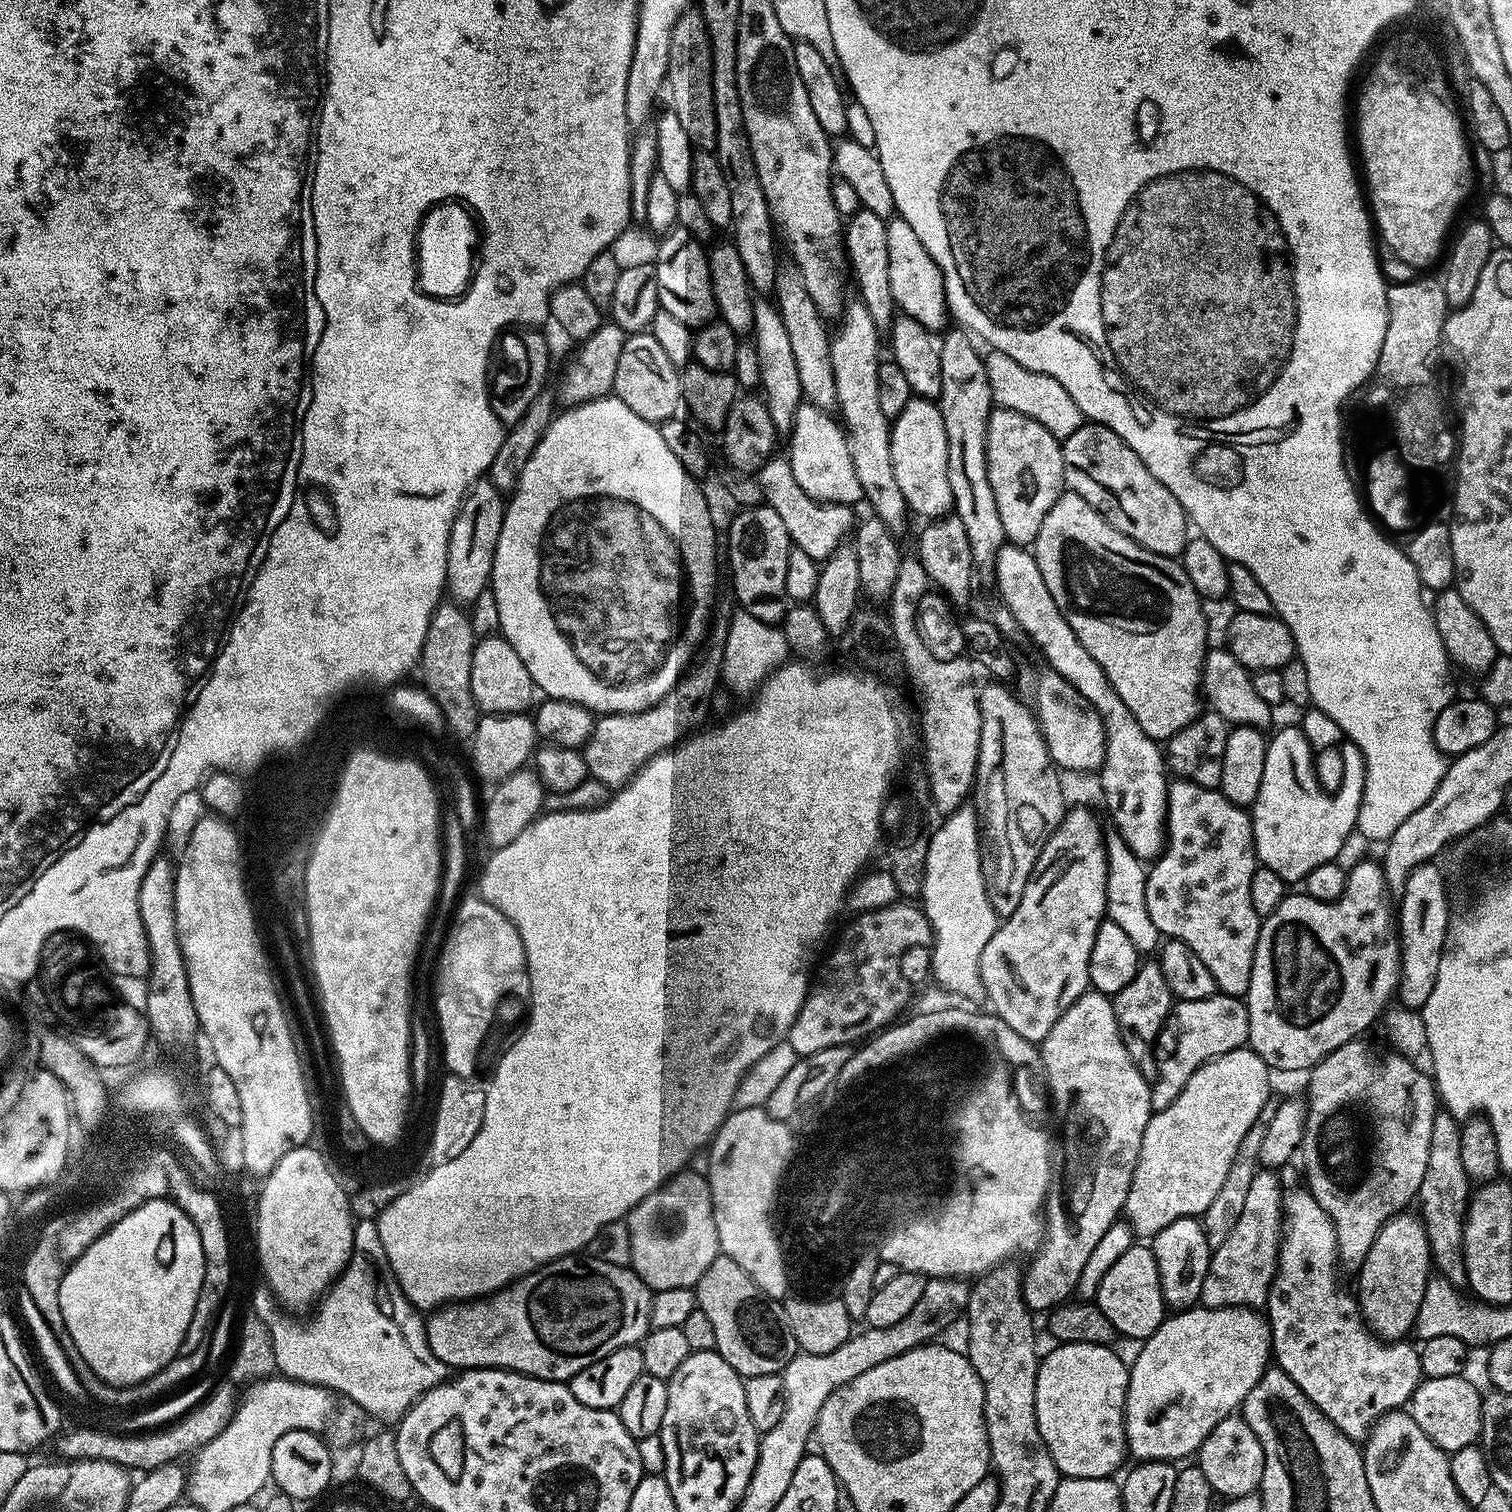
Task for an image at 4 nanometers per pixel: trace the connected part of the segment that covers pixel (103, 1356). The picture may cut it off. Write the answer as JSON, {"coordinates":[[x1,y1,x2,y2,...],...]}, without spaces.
{"coordinates":[[157,1198,138,1206,67,1265,58,1306,78,1354,86,1358,86,1366,105,1384,133,1388,158,1374,180,1354,202,1282,202,1241,194,1222,171,1199]]}

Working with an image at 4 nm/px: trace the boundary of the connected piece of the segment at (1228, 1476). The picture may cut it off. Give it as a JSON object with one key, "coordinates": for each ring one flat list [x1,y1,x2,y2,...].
{"coordinates":[[1233,1414,1222,1418,1214,1430,1202,1442,1198,1453,1198,1467,1206,1474,1213,1493,1220,1498,1251,1496,1259,1489,1264,1473,1264,1455,1262,1442,1254,1430,1244,1421,1243,1415]]}

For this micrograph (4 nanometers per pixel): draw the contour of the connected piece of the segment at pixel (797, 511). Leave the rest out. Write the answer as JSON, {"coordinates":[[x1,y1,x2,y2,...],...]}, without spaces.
{"coordinates":[[787,459,767,460,760,468,758,479,764,488,763,503,773,508,778,518,782,518,782,523,786,526,786,534,793,545,806,550,806,554,810,554,810,558,818,562,828,560,830,554,834,554,834,550,845,543,846,537,858,523,858,516,852,513,855,511,849,505,819,504,816,500,812,500,810,494,806,494,806,490,798,486,798,481,794,479,794,470,790,470]]}

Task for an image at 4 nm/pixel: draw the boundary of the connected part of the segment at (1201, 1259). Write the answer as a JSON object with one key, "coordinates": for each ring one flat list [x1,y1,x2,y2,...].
{"coordinates":[[1194,1216,1178,1218,1151,1237,1150,1247,1158,1262,1165,1305,1172,1310,1193,1307,1200,1299,1202,1282,1206,1282,1206,1270,1212,1261,1212,1247,1208,1244,1203,1223]]}

